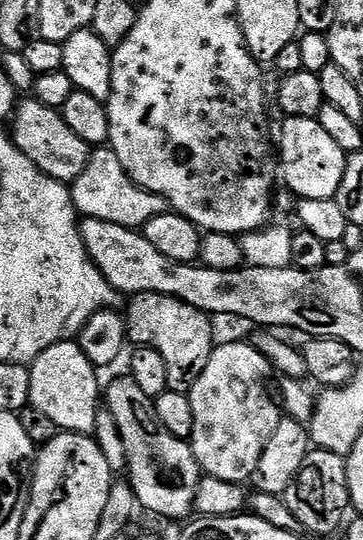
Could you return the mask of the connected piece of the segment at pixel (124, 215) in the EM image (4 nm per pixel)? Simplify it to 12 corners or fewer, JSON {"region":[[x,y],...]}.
{"region":[[108,146],[70,184],[81,217],[141,229],[171,211]]}

